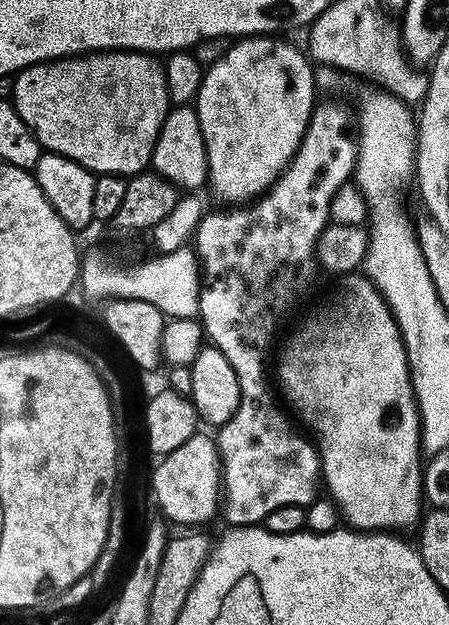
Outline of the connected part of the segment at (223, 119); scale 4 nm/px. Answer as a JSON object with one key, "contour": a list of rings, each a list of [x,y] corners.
{"contour":[[[244,36],[233,41],[231,48],[218,60],[218,64],[204,71],[202,88],[198,92],[194,109],[208,157],[207,185],[224,204],[248,204],[267,194],[280,179],[280,173],[290,165],[304,139],[312,112],[318,105],[317,79],[313,63],[303,53],[299,54],[280,36]]]}

